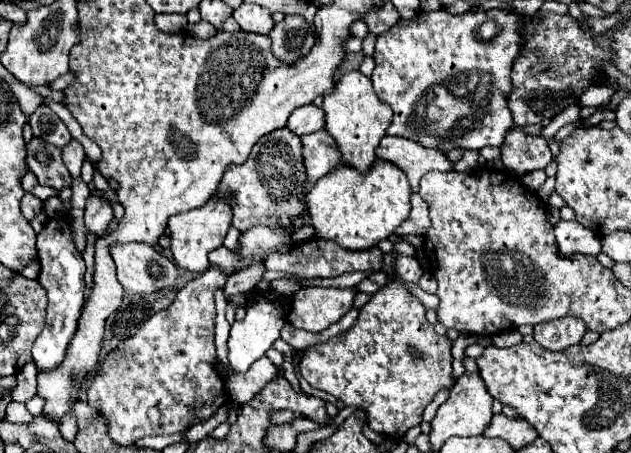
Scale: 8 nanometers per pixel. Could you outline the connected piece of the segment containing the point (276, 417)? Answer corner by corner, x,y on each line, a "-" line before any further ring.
283,409
281,413
273,413
273,425
287,425
295,419
303,419
301,413
289,413
287,409

